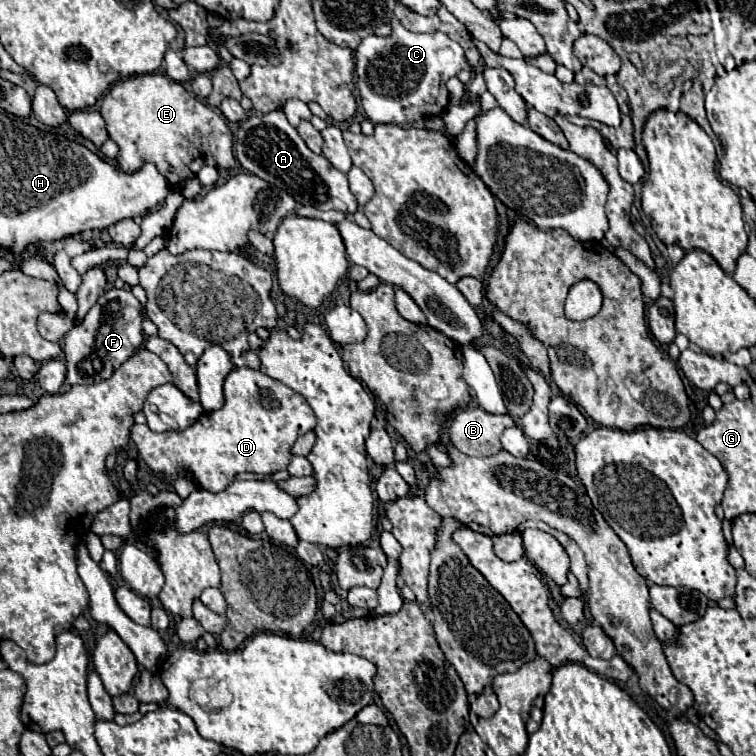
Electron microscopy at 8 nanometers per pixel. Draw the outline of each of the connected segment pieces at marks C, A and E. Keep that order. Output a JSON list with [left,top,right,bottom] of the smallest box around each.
[[355,20,473,124],[235,110,359,214],[99,74,235,190]]

